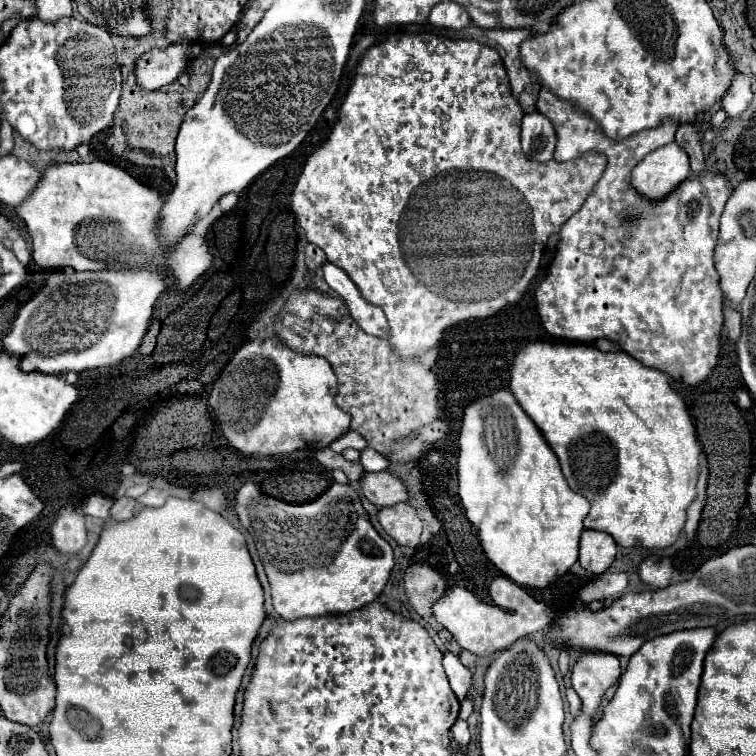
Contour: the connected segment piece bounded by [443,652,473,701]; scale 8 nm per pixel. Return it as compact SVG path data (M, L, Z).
M443 652L443 668L447 672L451 688L455 690L459 701L462 701L471 688L471 680L473 680L471 672L459 662L459 658L453 652Z

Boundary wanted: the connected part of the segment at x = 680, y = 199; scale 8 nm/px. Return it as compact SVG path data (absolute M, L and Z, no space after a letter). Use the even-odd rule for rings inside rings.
M541 90L537 110L545 114L555 132L555 160L566 162L585 152L601 152L607 156L607 170L593 188L585 204L559 230L557 254L543 282L535 288L535 300L541 324L555 340L566 343L591 344L599 338L613 340L623 352L649 368L681 380L685 384L703 382L719 356L721 328L723 328L723 300L713 264L713 252L719 232L719 216L731 194L731 184L723 174L705 172L699 178L685 180L675 192L661 202L647 202L629 184L631 170L657 146L669 144L675 138L677 124L665 122L655 130L635 134L627 140L607 140L599 126L569 102L559 100L553 92Z

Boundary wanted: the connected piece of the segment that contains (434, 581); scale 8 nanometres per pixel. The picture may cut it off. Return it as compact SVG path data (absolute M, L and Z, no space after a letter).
M413 564L405 572L405 594L423 618L431 616L431 604L437 602L447 590L447 584L439 572L427 564Z

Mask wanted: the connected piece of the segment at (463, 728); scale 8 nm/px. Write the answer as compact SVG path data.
M459 718L459 720L453 724L451 734L453 734L453 740L457 742L459 750L461 750L461 752L465 752L465 750L467 750L467 746L469 746L469 728L467 728L467 722Z

